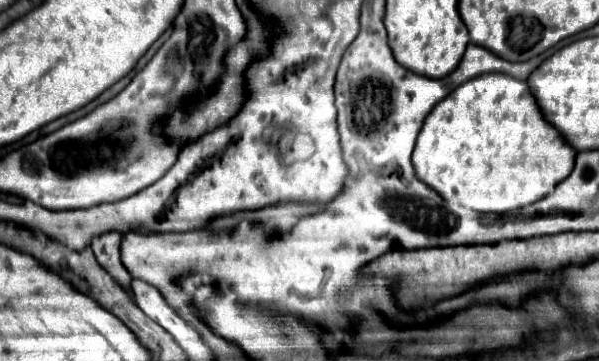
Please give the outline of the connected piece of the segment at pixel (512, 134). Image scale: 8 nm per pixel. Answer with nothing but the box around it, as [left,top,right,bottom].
[411,73,575,213]

